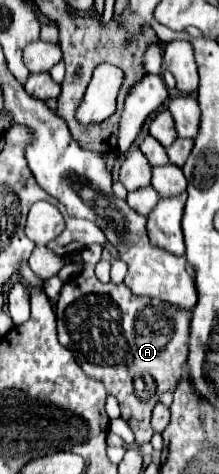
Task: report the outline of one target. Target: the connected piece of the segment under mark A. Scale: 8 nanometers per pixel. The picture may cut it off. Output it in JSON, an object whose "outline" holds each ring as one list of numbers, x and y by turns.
{"outline":[[88,266,62,286,62,294,56,304,56,318,58,318,60,344,72,350,78,366,88,376,98,378,106,386,108,394,118,398,122,408,122,418,130,424,132,432,136,434,136,444,150,442,154,434,150,426,152,408,158,404,164,388,176,388,182,376,182,366,188,356,190,314,158,298,136,296,124,284,114,284,114,282,102,284,100,280,96,280,92,266]]}

